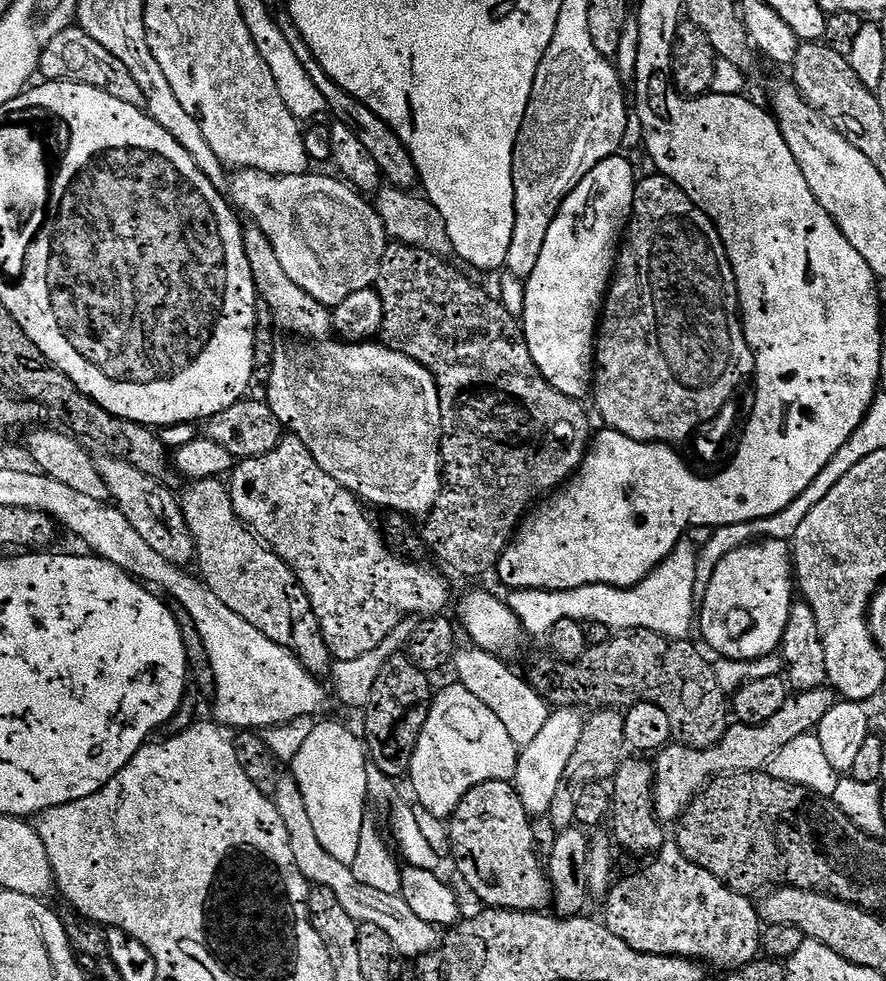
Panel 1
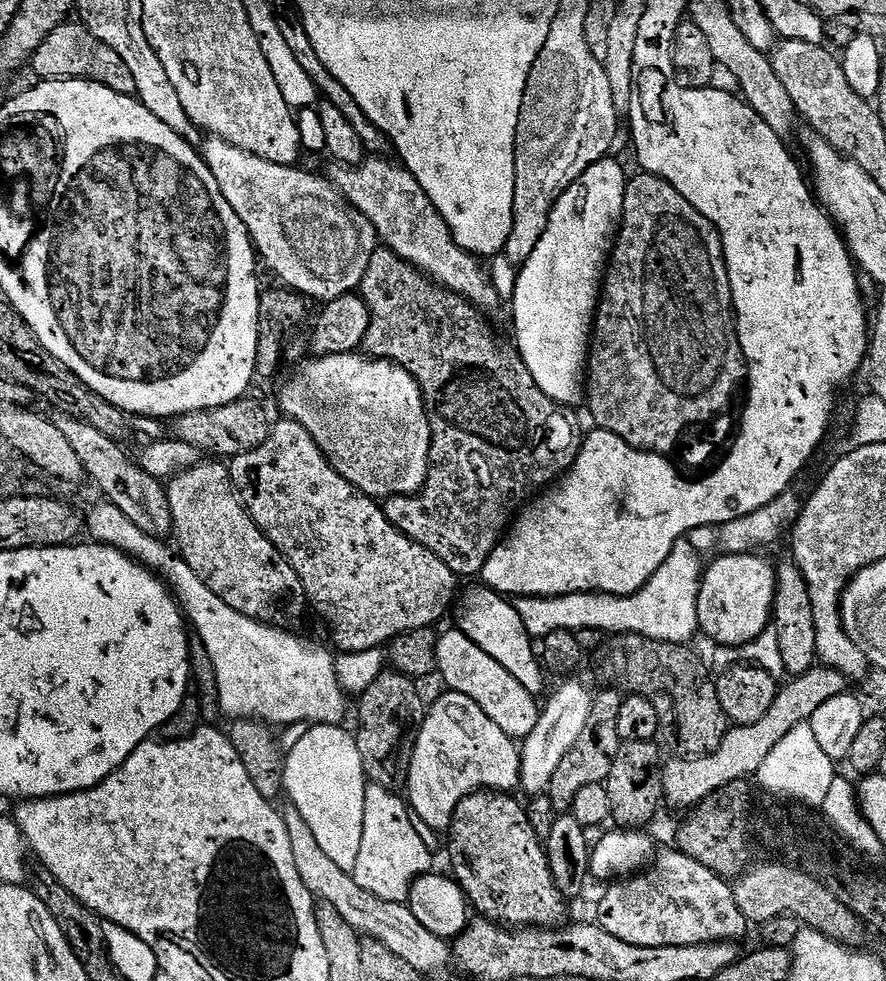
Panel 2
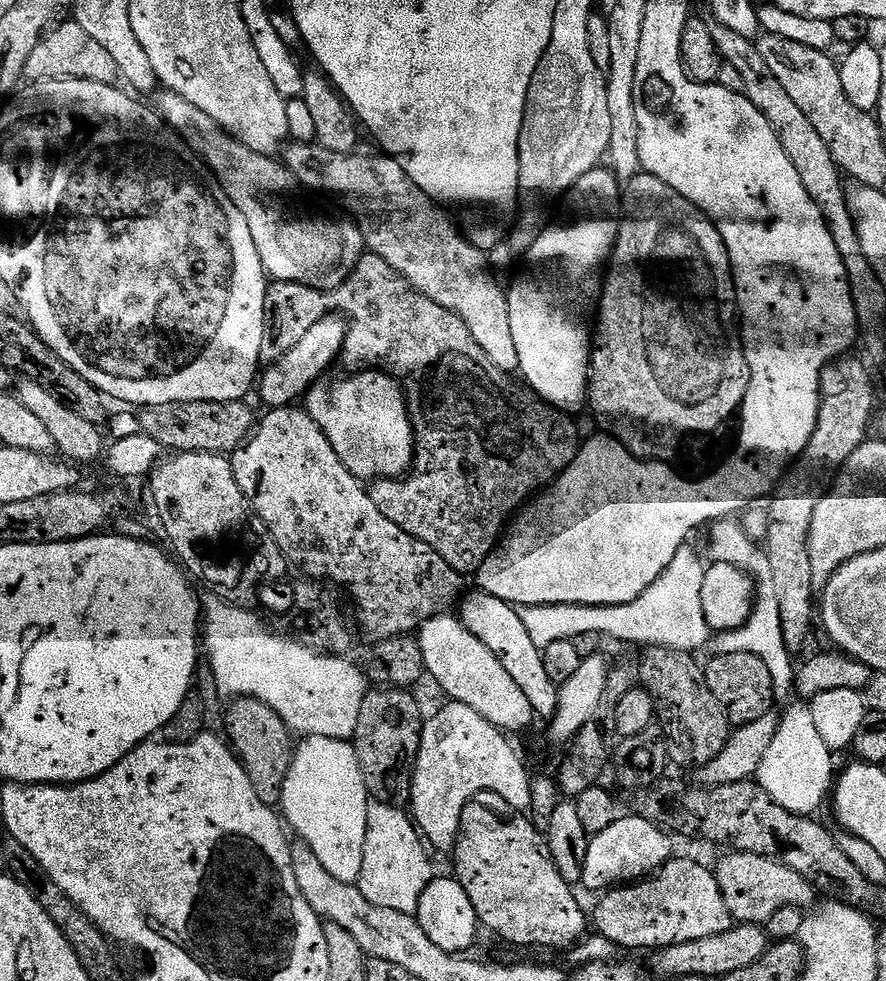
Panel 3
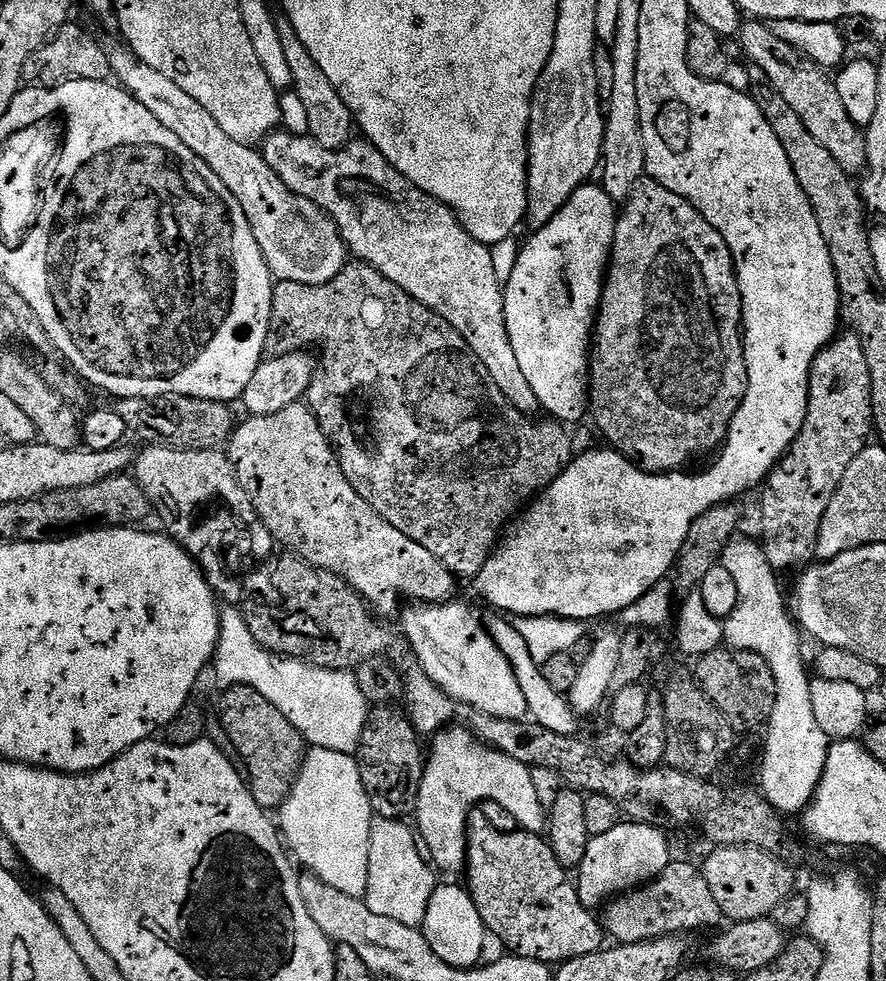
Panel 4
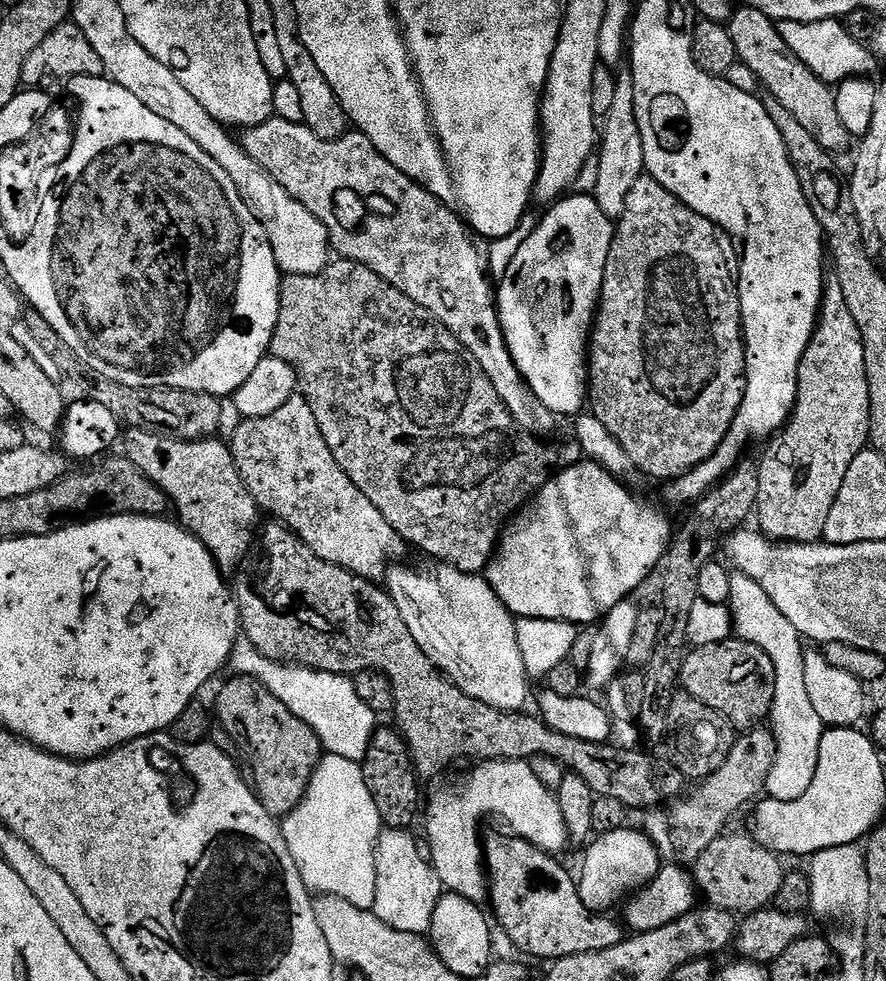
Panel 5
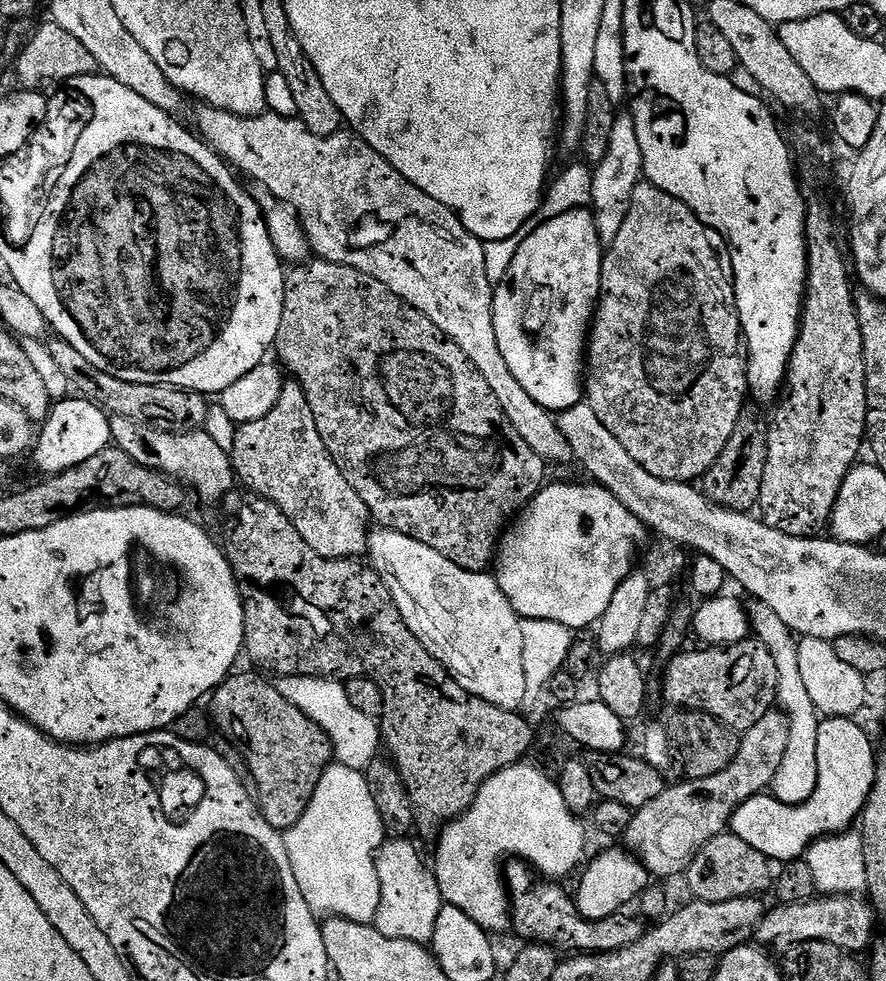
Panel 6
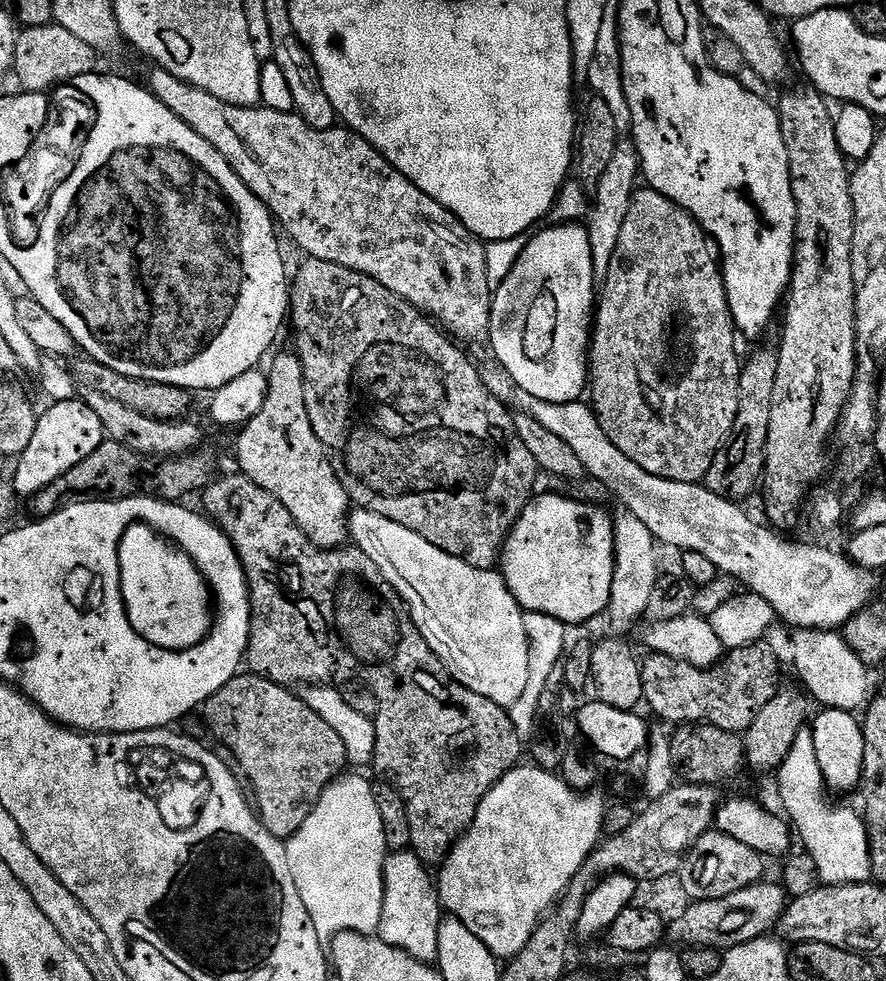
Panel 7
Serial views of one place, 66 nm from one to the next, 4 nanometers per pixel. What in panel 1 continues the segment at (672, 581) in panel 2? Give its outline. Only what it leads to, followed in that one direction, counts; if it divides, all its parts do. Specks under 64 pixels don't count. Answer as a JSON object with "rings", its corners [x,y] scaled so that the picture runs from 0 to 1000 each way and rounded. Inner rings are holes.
{"rings":[[[779,536],[762,561],[734,586],[711,599],[683,595],[663,595],[643,602],[619,603],[607,599],[577,600],[571,608],[573,617],[597,646],[617,647],[632,631],[643,630],[658,635],[670,634],[693,644],[738,642],[758,651],[775,651],[783,640],[786,626],[786,564],[800,550],[802,539]]]}

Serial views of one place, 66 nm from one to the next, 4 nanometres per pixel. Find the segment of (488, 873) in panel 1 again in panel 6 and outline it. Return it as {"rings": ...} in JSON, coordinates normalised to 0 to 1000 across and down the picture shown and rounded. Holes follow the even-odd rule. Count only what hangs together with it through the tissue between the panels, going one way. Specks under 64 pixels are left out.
{"rings":[[[586,875],[570,880],[567,888],[576,914],[576,938],[580,943],[580,950],[582,946],[591,960],[616,962],[632,968],[650,966],[646,968],[655,972],[676,972],[716,964],[716,960],[720,960],[728,952],[728,939],[721,933],[708,934],[710,931],[704,928],[676,940],[659,938],[642,906],[640,909],[628,902],[631,900],[611,895],[599,881]]]}

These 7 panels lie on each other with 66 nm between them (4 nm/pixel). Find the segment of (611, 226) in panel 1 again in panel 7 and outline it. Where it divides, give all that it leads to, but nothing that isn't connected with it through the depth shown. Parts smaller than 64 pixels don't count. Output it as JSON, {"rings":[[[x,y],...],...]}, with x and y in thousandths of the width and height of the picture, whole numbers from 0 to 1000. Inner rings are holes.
{"rings":[[[658,227],[623,228],[615,236],[606,235],[591,250],[585,267],[571,279],[571,283],[559,295],[555,304],[555,337],[553,339],[553,352],[559,370],[571,376],[576,385],[586,396],[594,398],[594,402],[603,402],[603,406],[612,406],[612,410],[648,410],[660,403],[661,392],[666,387],[666,335],[670,330],[670,315],[675,309],[675,283],[670,279],[670,259],[666,255],[666,243],[664,233]]]}

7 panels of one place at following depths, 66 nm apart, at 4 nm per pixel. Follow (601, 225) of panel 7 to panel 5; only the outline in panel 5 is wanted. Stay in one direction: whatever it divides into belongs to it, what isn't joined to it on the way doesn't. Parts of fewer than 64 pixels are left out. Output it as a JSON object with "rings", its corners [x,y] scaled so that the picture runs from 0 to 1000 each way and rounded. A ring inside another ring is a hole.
{"rings":[[[704,71],[696,76],[693,105],[688,108],[688,116],[681,121],[679,134],[675,139],[675,190],[672,194],[675,210],[679,210],[679,218],[684,218],[693,226],[707,214],[707,198],[711,198],[716,186],[728,178],[727,154],[725,153],[725,137],[720,133],[720,120],[716,108],[716,88],[712,72]]]}

